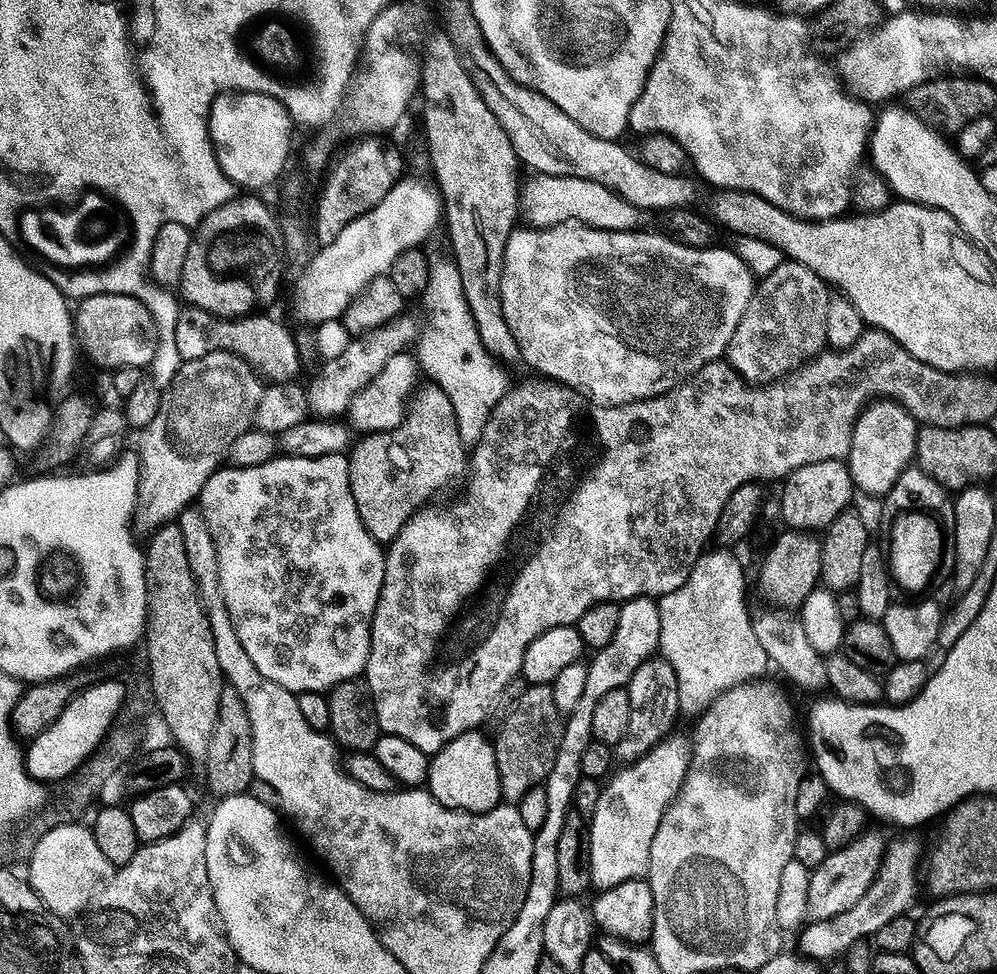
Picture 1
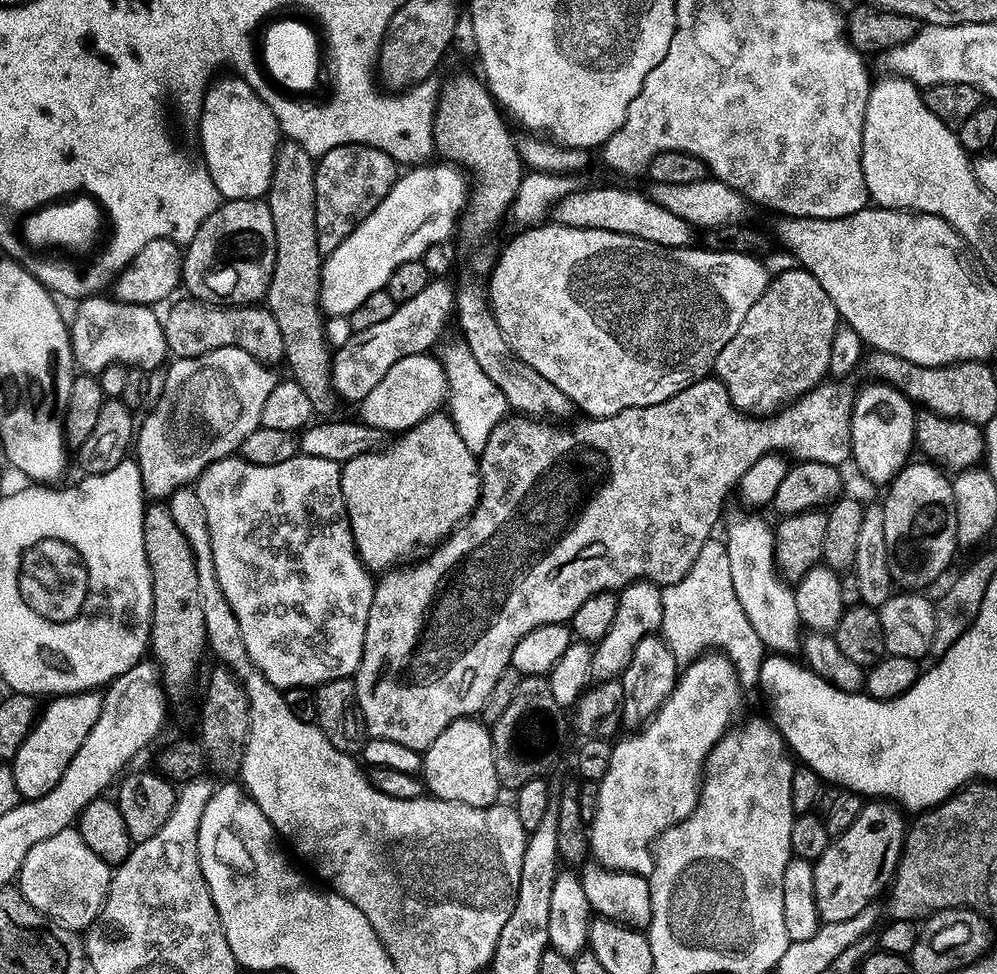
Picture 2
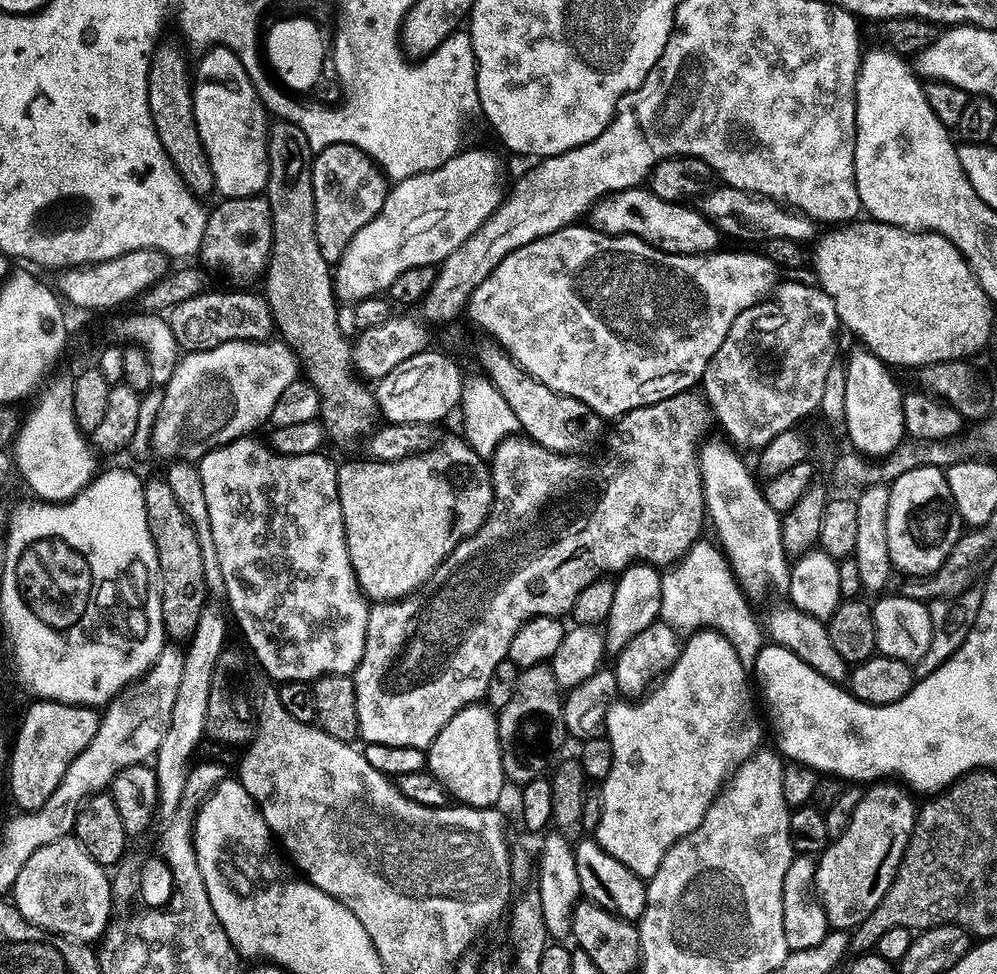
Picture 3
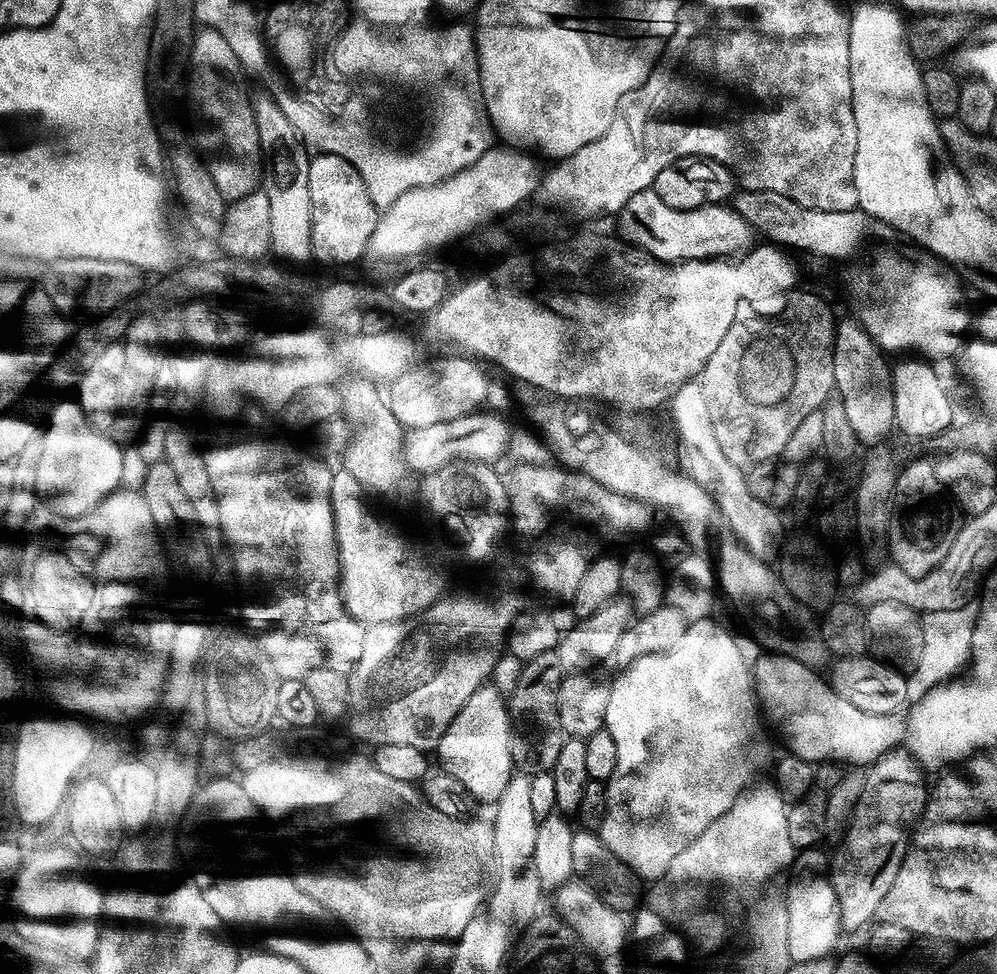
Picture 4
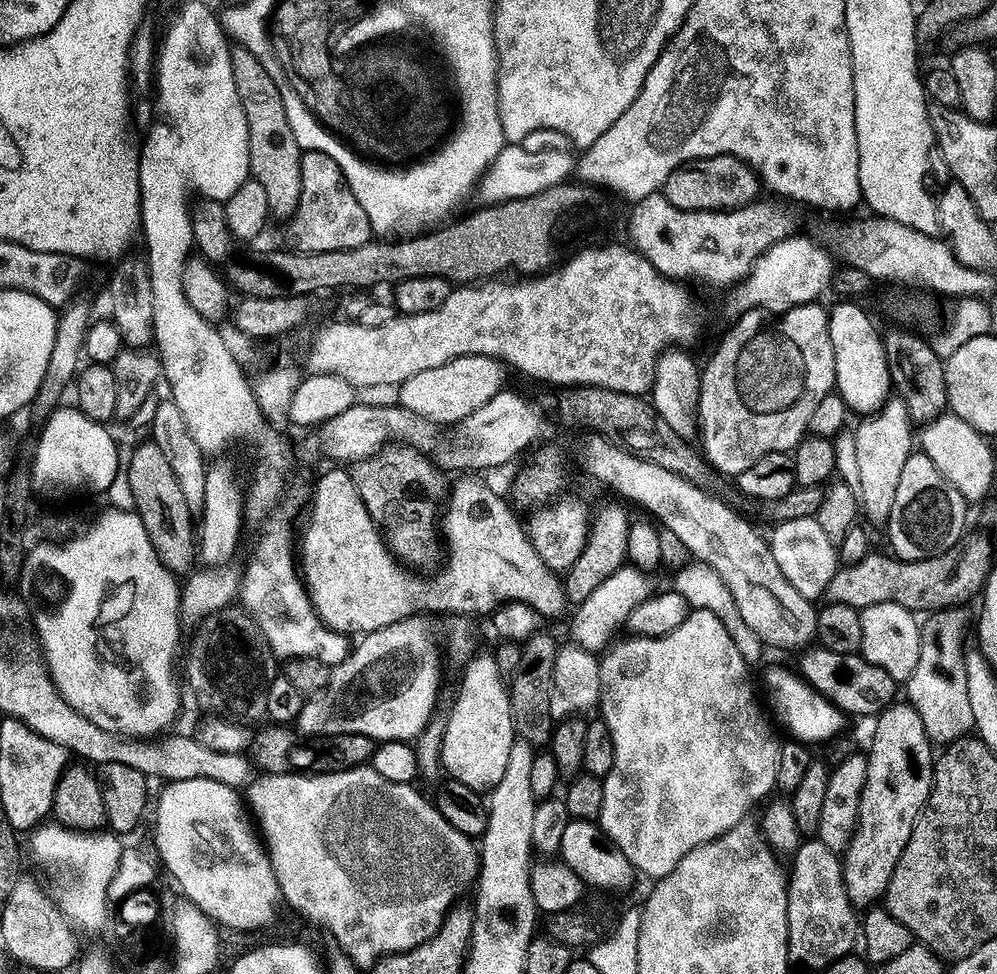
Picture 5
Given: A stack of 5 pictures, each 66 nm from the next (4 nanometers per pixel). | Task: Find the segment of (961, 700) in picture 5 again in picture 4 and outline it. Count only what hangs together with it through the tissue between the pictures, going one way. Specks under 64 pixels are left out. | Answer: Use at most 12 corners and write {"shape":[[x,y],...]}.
{"shape":[[981,601],[920,616],[909,701],[959,677],[972,659]]}

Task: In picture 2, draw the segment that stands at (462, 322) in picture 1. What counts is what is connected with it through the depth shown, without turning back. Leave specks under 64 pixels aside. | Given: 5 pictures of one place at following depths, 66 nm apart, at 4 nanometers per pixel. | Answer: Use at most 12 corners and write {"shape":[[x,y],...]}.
{"shape":[[470,346],[438,352],[447,407],[480,457],[509,411]]}

